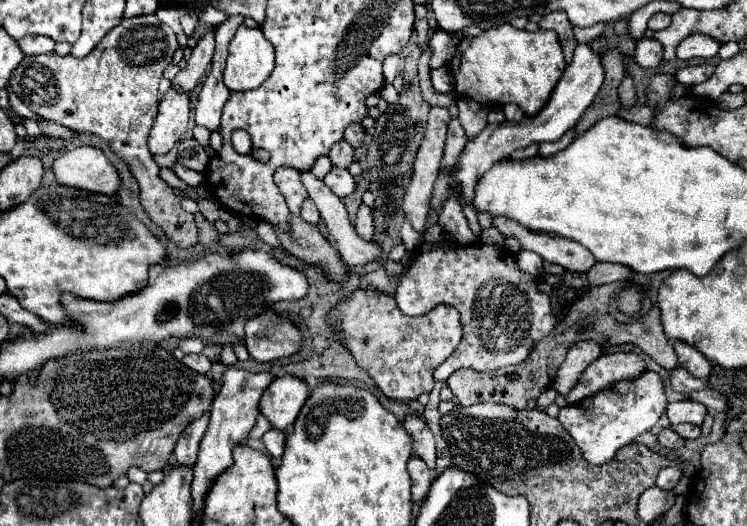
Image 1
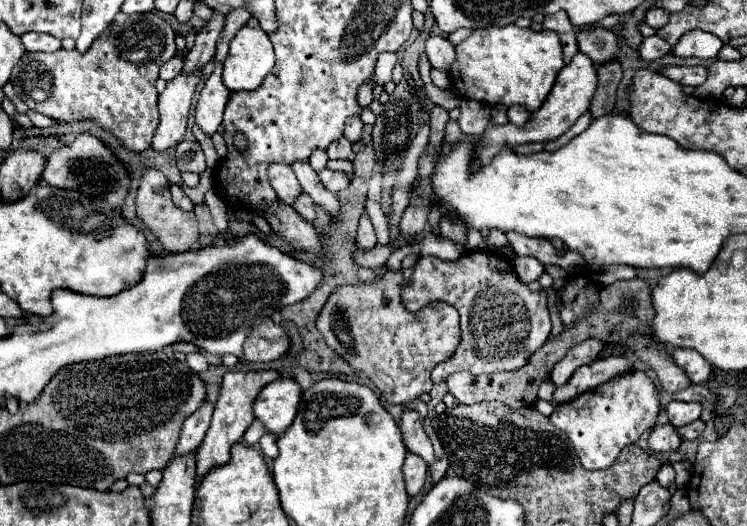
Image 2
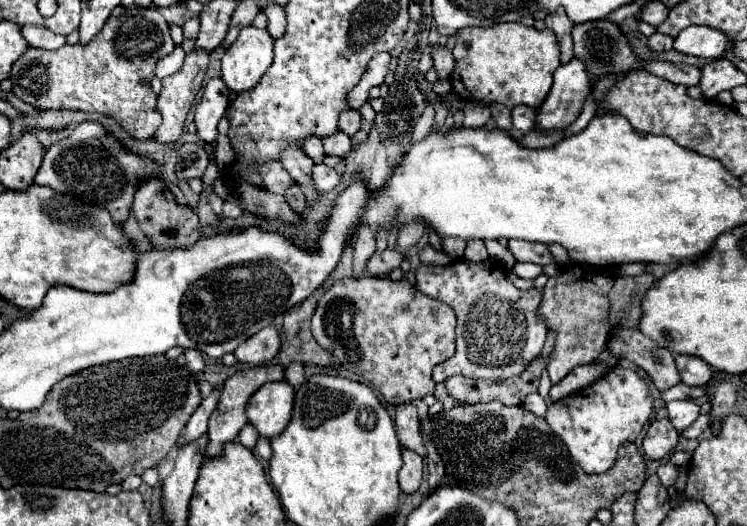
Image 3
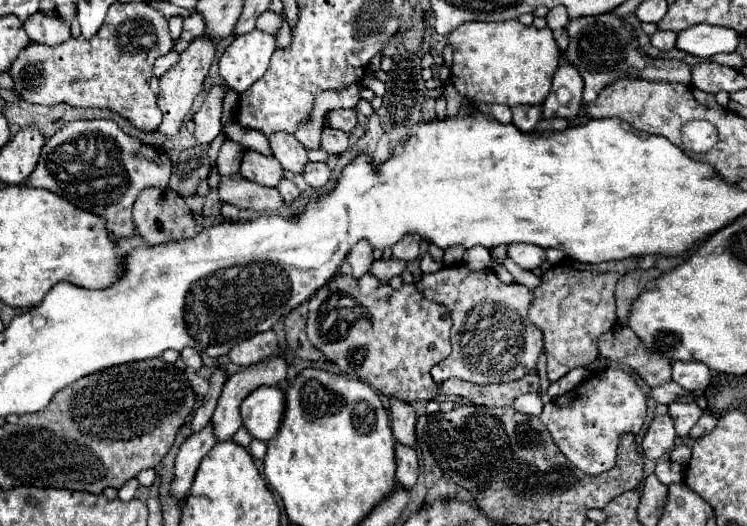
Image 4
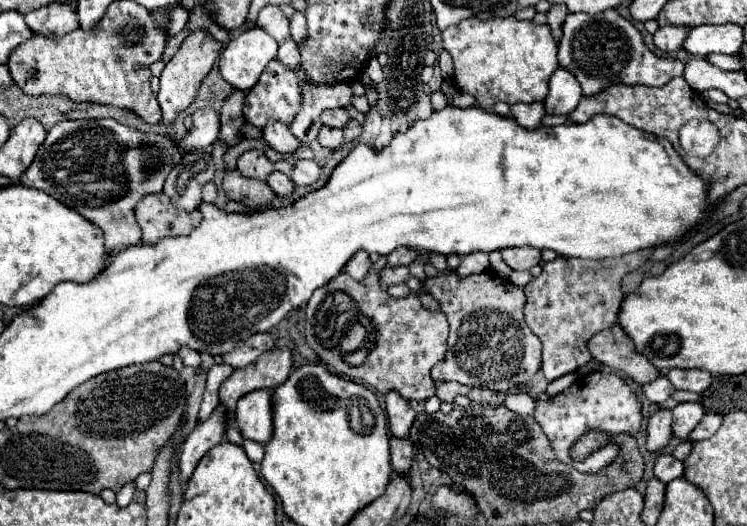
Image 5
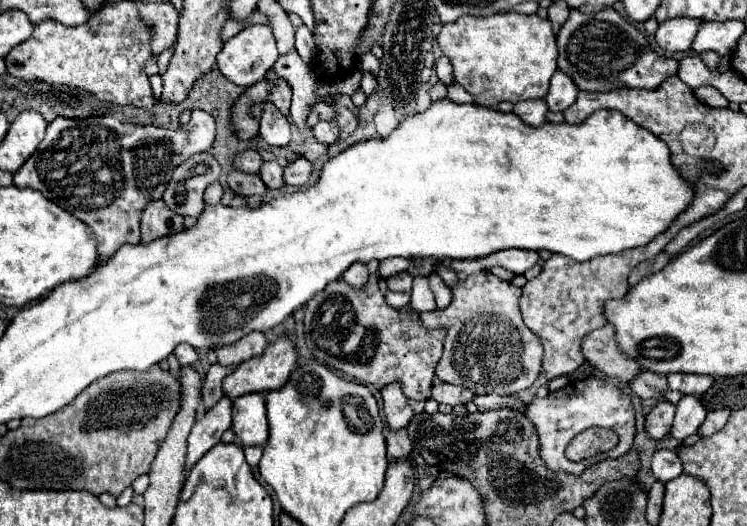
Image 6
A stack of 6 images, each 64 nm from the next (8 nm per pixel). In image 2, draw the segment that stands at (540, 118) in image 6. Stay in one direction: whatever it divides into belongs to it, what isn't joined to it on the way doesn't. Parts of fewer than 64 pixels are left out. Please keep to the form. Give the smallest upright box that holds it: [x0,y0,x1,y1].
[508,106,530,128]

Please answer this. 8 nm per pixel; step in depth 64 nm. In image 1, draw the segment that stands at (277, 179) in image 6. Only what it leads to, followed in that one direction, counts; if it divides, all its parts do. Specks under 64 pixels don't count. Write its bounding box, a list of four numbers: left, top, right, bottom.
[300,198,320,224]

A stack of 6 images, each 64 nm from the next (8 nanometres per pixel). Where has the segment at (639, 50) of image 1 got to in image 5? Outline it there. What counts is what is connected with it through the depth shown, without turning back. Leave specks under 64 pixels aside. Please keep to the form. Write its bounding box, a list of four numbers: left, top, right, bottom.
[654,24,690,52]

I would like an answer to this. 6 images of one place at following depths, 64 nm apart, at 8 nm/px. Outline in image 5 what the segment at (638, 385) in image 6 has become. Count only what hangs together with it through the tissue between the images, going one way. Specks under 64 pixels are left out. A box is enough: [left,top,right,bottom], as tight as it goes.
[640,374,674,404]

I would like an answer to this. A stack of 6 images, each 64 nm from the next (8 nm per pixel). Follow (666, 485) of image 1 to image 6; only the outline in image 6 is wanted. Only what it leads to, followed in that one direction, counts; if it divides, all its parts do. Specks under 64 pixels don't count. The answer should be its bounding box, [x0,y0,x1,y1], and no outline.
[652,450,682,482]

